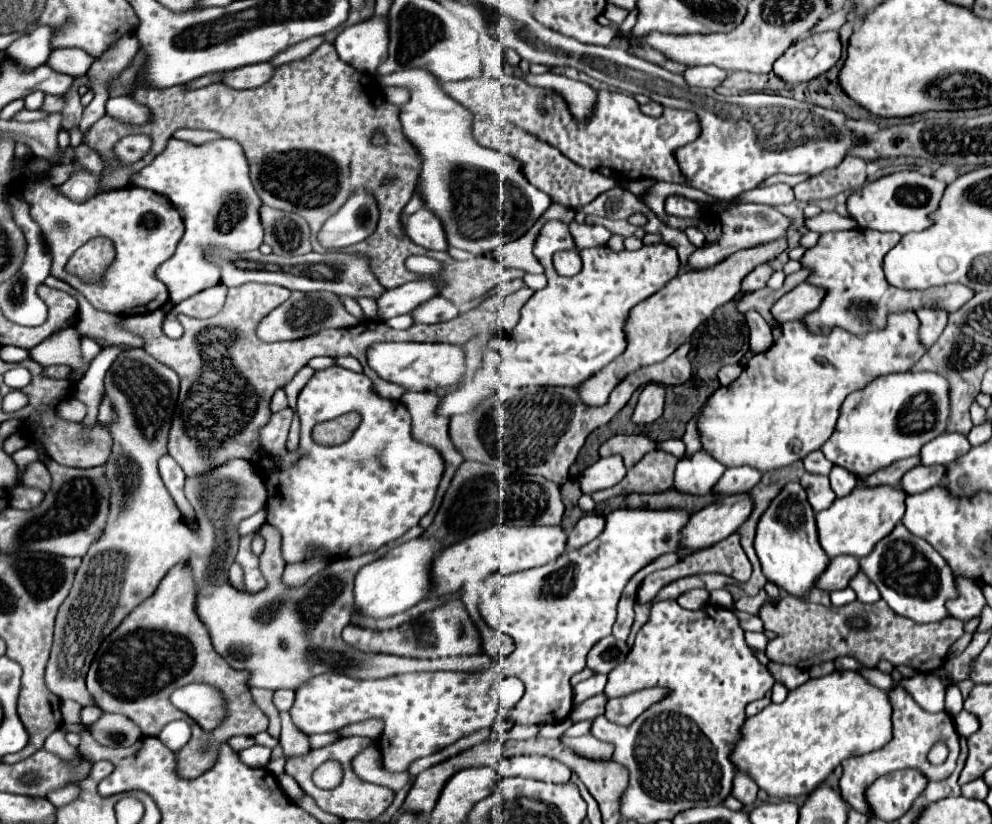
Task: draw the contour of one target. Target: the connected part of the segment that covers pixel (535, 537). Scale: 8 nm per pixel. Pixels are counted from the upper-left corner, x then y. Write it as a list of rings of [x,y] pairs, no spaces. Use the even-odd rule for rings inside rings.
[[[496,524],[486,528],[462,542],[456,542],[442,550],[434,560],[434,590],[436,594],[450,594],[460,590],[470,580],[484,580],[494,572],[512,574],[518,570],[528,570],[554,562],[566,550],[566,532],[562,526],[526,526],[514,528],[506,524]]]

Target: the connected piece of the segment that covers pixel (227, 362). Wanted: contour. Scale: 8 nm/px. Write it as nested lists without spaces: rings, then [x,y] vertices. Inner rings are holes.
[[[244,284],[238,288],[230,288],[226,296],[224,308],[206,320],[190,318],[178,314],[180,324],[184,326],[184,334],[178,340],[168,338],[162,332],[164,312],[155,310],[144,316],[124,318],[124,324],[130,326],[132,332],[140,334],[144,342],[144,350],[154,356],[158,362],[174,368],[180,376],[180,396],[178,406],[172,418],[172,428],[168,432],[168,454],[182,466],[184,474],[202,476],[210,470],[226,464],[234,458],[244,458],[250,462],[262,460],[262,468],[272,468],[268,456],[260,458],[260,428],[270,420],[270,398],[272,394],[286,386],[298,370],[302,370],[308,360],[316,356],[354,356],[362,366],[364,374],[374,382],[374,392],[384,392],[388,400],[400,400],[406,392],[400,384],[382,380],[374,374],[374,370],[366,364],[366,346],[374,342],[448,342],[448,336],[440,334],[420,334],[420,324],[414,324],[408,330],[394,330],[386,326],[386,322],[360,322],[348,330],[322,330],[304,340],[276,342],[268,344],[258,340],[256,326],[262,316],[278,308],[290,290],[282,286],[270,284]],[[198,382],[198,392],[190,392]]]

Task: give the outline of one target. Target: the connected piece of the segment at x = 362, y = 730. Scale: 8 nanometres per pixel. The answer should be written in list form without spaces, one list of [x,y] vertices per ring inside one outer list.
[[[370,718],[366,720],[366,724],[352,724],[352,726],[346,726],[346,728],[340,728],[338,734],[340,736],[366,736],[366,738],[378,738],[378,734],[382,732],[382,720],[378,718]]]

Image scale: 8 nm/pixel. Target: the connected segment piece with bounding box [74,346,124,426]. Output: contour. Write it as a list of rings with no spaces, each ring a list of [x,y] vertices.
[[[112,346],[112,348],[102,348],[100,354],[92,360],[88,372],[84,374],[82,380],[78,380],[76,388],[74,388],[74,398],[82,400],[88,406],[88,414],[82,420],[82,424],[86,426],[94,426],[96,424],[96,416],[98,416],[98,404],[104,392],[104,384],[102,378],[108,372],[108,368],[112,366],[112,362],[118,358],[118,354],[122,352],[122,346]]]

